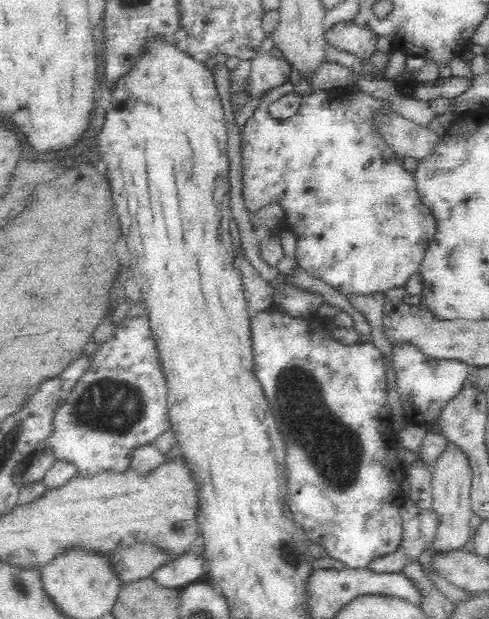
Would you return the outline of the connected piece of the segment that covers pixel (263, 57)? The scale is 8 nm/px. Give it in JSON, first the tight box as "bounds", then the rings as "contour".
{"bounds":[245,50,292,99],"contour":[[[275,50],[258,51],[252,55],[251,69],[246,79],[245,93],[249,99],[262,98],[275,87],[283,86],[290,82],[290,73],[292,73],[292,64]]]}

